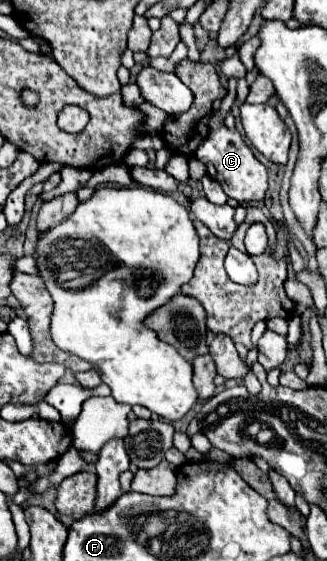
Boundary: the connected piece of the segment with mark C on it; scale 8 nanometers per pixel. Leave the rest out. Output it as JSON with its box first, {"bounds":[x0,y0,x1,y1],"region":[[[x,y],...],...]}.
{"bounds":[196,126,268,202],"region":[[[220,126],[218,130],[212,130],[208,138],[200,144],[196,150],[196,158],[208,166],[208,176],[216,180],[222,190],[234,198],[236,202],[260,202],[264,200],[264,192],[268,188],[268,172],[260,160],[252,154],[252,150],[246,146],[244,138],[236,128]]]}

